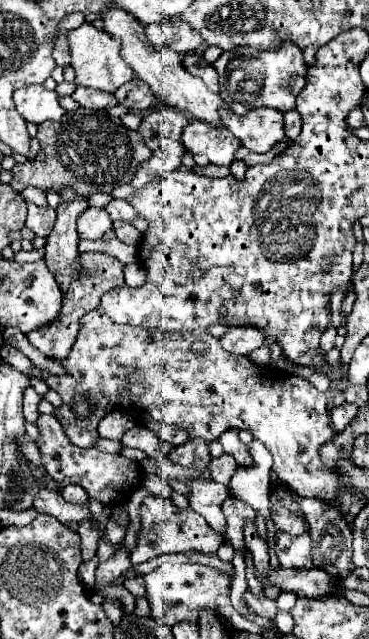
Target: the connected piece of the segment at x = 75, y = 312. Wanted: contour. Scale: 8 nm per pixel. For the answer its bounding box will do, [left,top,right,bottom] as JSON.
[27,253,125,361]

